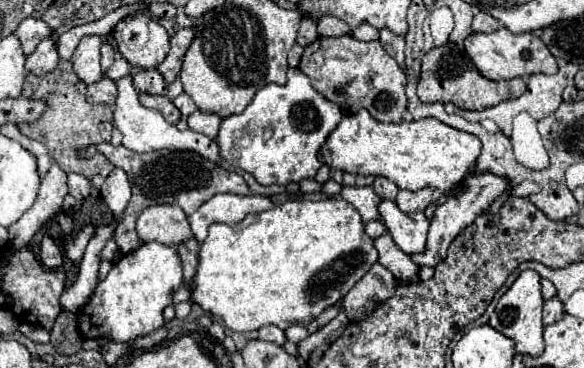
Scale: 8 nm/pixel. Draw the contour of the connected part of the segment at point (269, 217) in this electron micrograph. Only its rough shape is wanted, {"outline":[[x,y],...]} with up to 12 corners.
{"outline":[[343,198],[213,224],[191,300],[307,326],[379,254]]}

